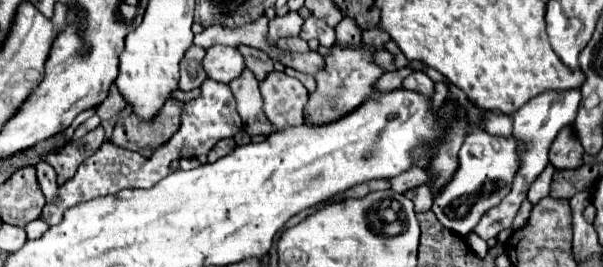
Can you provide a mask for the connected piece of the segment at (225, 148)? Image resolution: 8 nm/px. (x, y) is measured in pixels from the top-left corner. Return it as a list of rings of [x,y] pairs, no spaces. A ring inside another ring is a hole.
[[[224,139],[224,141],[220,141],[210,153],[208,153],[208,163],[212,163],[212,161],[218,161],[218,157],[224,157],[224,155],[228,155],[234,147],[236,147],[236,143],[232,145],[234,141],[228,141],[228,139]]]

